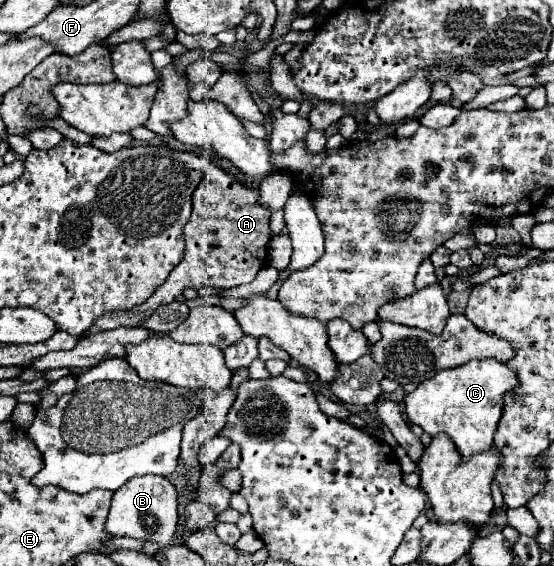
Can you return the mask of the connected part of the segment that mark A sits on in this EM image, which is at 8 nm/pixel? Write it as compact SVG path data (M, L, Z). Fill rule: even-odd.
M210 164L202 176L202 182L192 194L192 216L190 222L184 226L186 250L182 262L170 272L168 280L156 288L156 292L130 312L108 312L94 326L88 334L96 334L102 330L114 330L120 326L140 326L146 322L158 306L166 306L174 302L186 288L234 288L240 284L248 284L254 280L260 268L268 262L268 240L270 240L270 212L258 204L258 190L244 188L234 178L230 178L222 168Z

